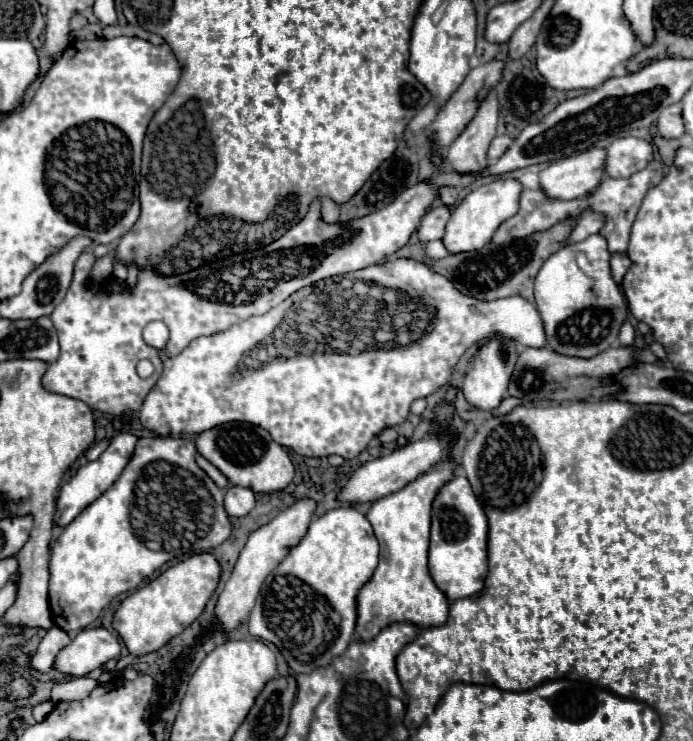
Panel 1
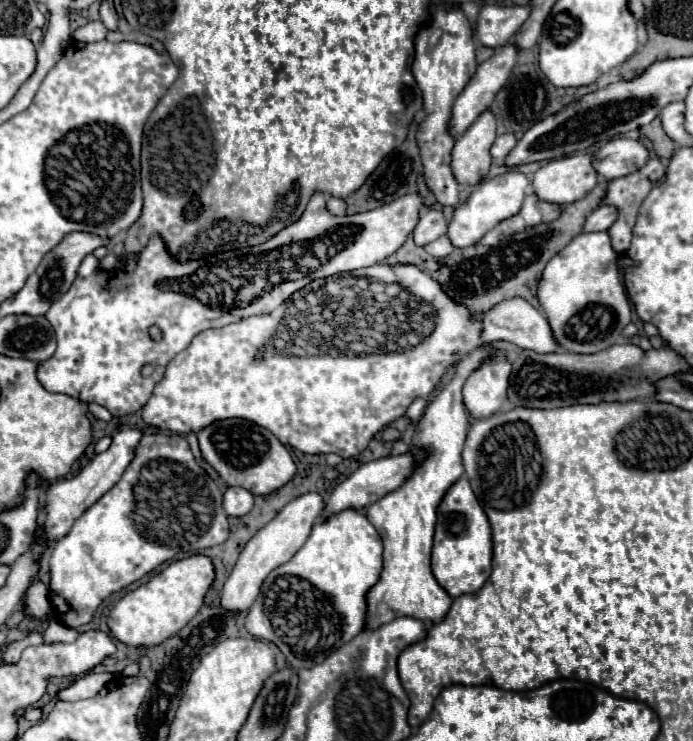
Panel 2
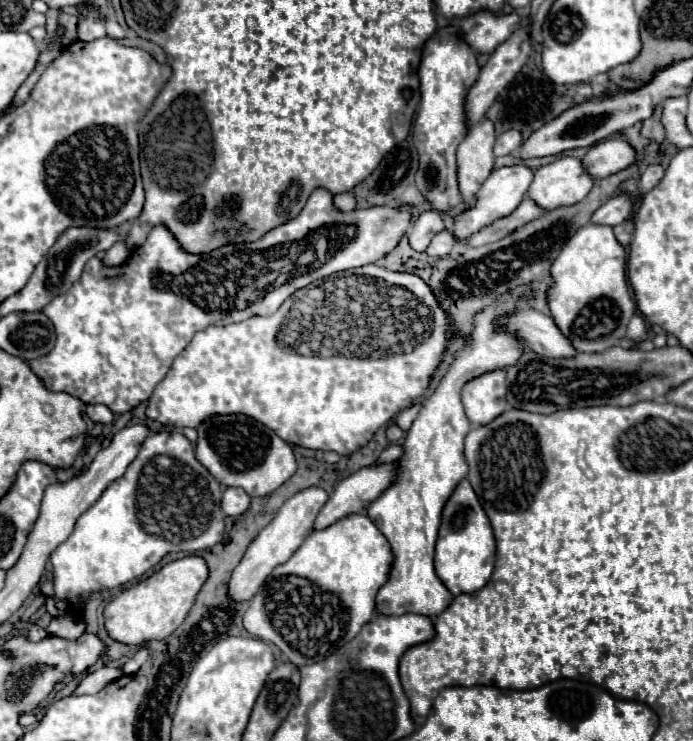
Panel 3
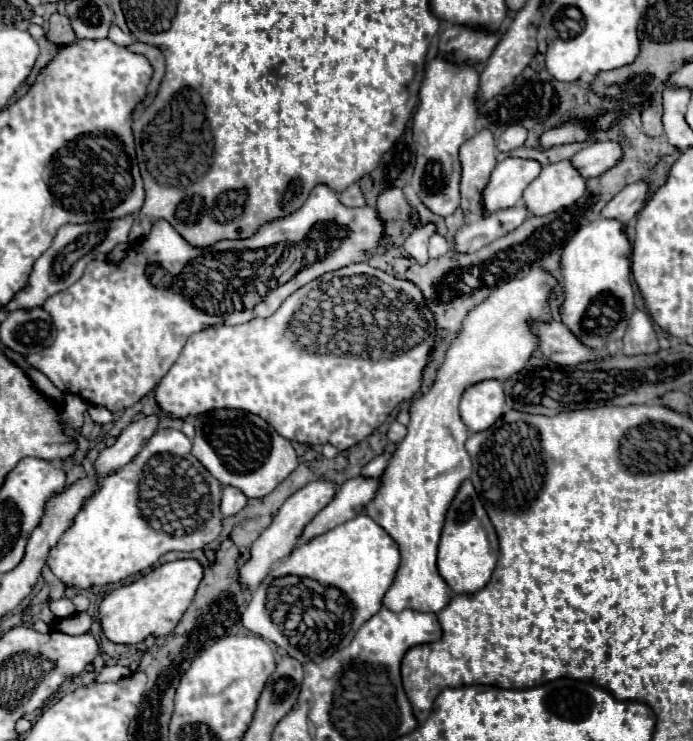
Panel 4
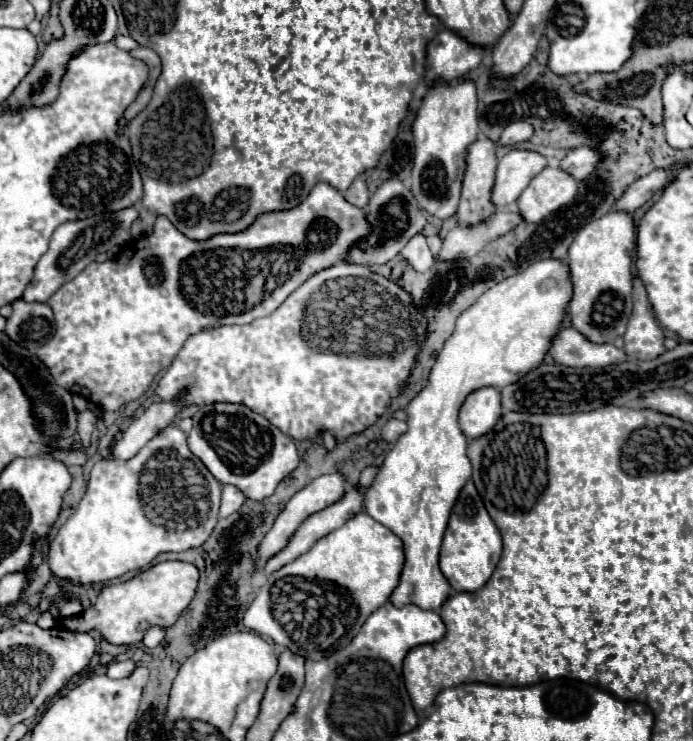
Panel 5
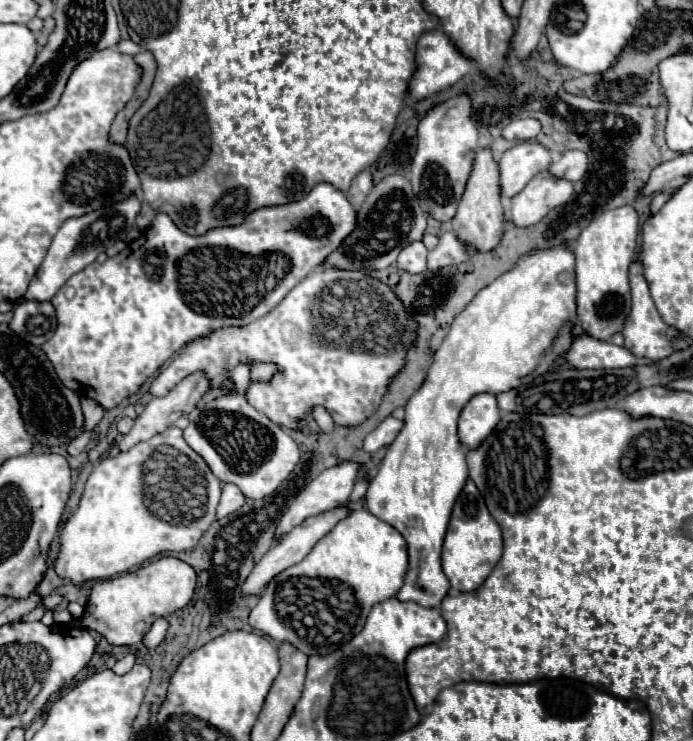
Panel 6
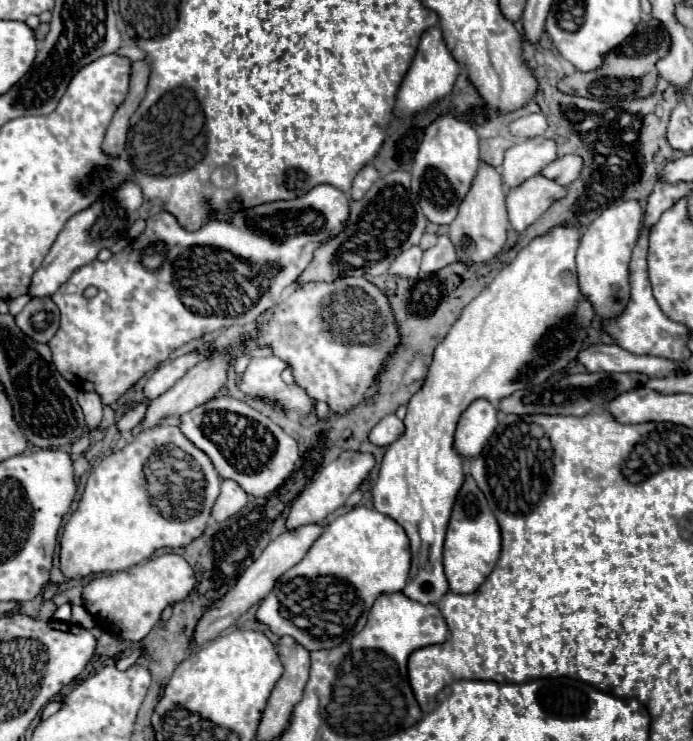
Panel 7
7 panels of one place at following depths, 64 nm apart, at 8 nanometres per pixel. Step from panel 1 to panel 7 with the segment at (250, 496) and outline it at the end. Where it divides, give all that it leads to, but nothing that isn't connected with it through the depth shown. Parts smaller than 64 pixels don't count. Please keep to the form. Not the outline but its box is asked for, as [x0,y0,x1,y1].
[210,480,248,522]

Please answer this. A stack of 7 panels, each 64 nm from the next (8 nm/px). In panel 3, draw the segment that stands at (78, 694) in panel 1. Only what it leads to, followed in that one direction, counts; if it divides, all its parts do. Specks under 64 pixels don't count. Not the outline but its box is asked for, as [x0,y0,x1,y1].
[74,666,124,694]

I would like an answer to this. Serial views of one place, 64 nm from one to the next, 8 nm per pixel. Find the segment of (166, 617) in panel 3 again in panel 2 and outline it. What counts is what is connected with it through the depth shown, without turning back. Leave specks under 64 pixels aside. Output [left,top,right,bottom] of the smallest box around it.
[108,554,214,646]

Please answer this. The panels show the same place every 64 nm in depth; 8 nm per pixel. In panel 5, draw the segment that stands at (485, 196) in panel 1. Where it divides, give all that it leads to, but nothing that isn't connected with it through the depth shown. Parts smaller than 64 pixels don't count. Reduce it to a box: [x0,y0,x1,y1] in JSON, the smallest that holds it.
[492,148,548,206]

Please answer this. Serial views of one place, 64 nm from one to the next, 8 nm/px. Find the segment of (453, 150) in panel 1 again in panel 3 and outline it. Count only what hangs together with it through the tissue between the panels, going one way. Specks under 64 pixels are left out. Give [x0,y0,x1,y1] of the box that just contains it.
[458,120,494,208]

